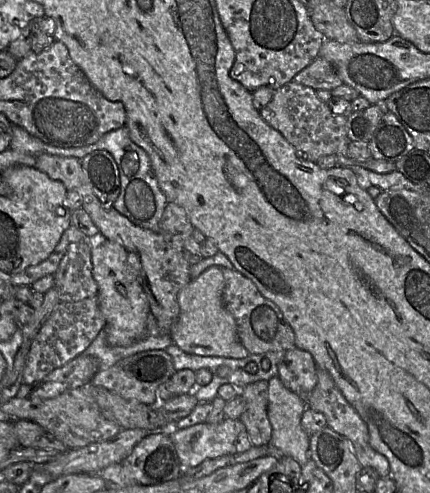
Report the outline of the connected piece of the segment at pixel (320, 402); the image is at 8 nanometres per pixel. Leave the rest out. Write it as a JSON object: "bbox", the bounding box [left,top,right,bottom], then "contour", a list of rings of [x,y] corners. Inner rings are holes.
{"bbox":[307,368,390,477],"contour":[[[317,368],[317,384],[307,399],[307,407],[324,414],[327,426],[349,440],[356,457],[363,468],[372,468],[379,477],[390,477],[390,465],[385,456],[375,451],[369,444],[369,432],[366,423],[358,412],[348,403],[336,386],[330,374]]]}

